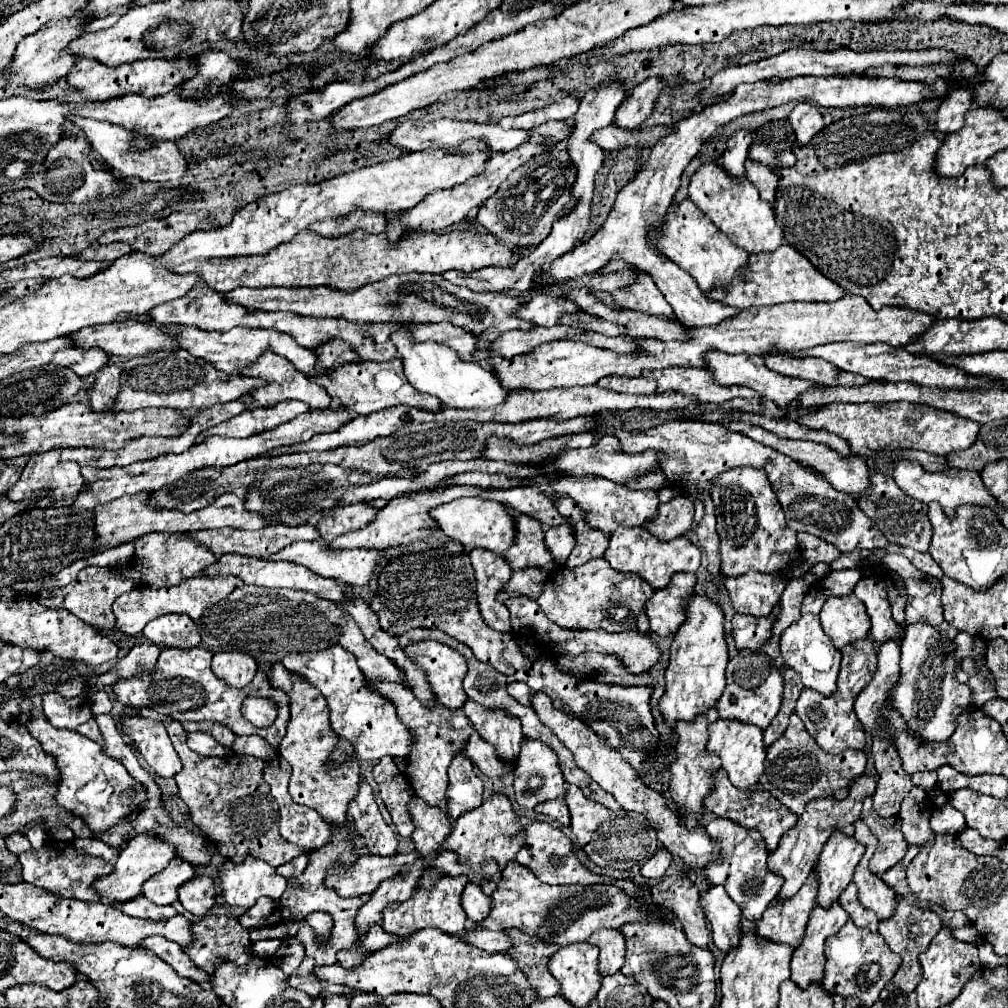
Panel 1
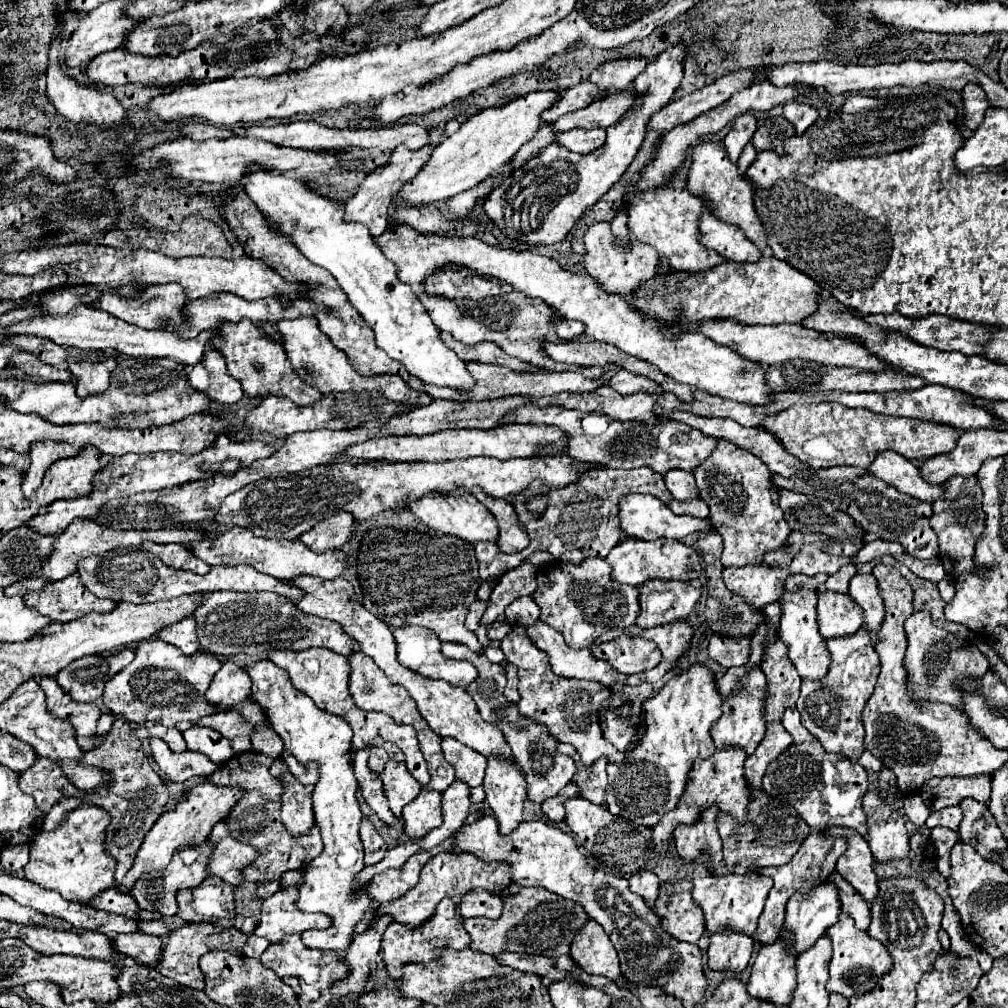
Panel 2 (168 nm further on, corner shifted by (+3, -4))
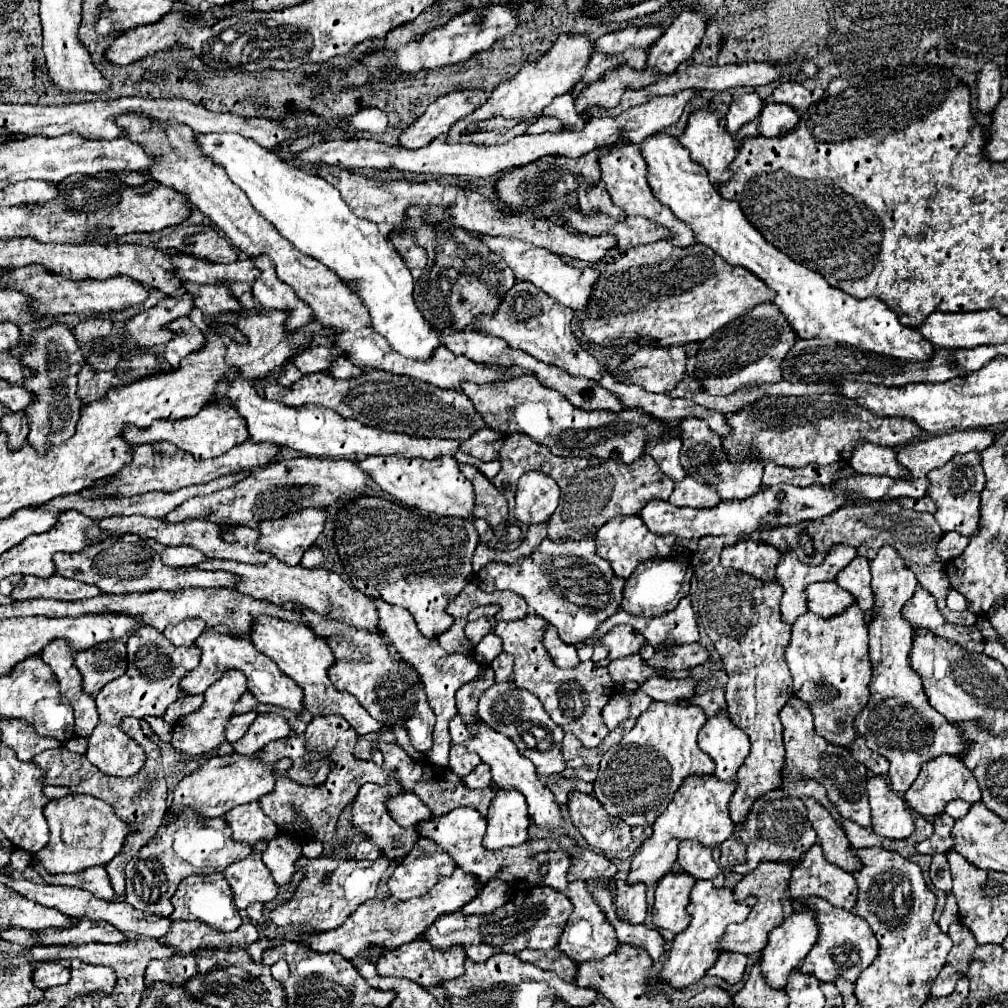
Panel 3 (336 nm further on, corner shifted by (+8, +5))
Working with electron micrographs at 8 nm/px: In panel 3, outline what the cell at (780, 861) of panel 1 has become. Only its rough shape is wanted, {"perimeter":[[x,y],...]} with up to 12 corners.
{"perimeter":[[764,862],[734,888],[758,896],[722,950],[754,954],[784,920],[784,892],[798,862]]}

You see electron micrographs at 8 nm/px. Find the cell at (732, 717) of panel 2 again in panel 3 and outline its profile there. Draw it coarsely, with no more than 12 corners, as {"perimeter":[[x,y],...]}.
{"perimeter":[[728,710],[706,720],[698,746],[720,780],[736,780],[748,734]]}

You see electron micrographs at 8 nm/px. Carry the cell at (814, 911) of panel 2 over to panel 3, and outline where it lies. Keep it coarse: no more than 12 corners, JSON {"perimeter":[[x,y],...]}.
{"perimeter":[[808,906],[768,936],[762,972],[784,988],[818,936]]}

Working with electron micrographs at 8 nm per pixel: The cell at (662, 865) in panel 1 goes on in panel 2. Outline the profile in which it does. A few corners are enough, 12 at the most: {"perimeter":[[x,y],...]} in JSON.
{"perimeter":[[639,871],[629,879],[631,893],[641,895],[653,909],[659,879],[653,871]]}

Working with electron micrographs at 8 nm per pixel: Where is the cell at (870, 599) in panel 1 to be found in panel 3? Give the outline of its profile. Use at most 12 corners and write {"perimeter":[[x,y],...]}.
{"perimeter":[[856,556],[836,576],[862,612],[872,608],[870,566]]}

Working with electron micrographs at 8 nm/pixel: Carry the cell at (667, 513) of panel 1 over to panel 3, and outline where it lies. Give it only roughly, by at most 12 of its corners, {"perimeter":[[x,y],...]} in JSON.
{"perimeter":[[686,476],[668,500],[676,506],[712,508],[716,490]]}

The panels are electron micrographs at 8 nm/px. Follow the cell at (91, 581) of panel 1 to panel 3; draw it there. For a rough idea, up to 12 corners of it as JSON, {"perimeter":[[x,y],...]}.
{"perimeter":[[24,576],[12,590],[16,600],[88,600],[96,586],[64,578]]}

